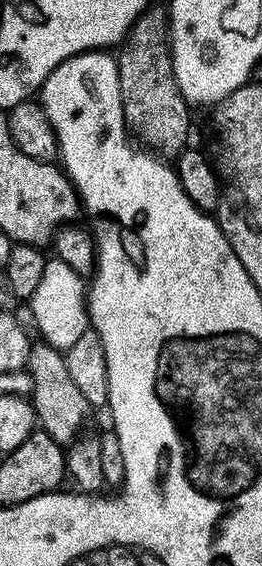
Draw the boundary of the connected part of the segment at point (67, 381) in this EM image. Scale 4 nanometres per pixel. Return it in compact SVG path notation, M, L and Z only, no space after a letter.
M45 341L35 342L30 348L26 371L27 374L30 373L34 385L30 401L41 430L59 445L67 446L77 438L78 429L92 408L72 381L67 371L65 356Z

